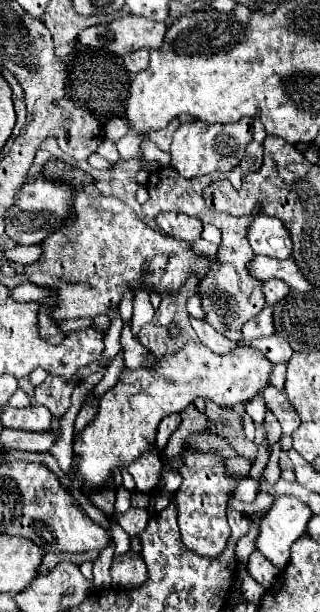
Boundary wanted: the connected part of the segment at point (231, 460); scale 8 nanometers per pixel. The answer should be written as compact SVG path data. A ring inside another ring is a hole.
M224 457L224 461L226 461L226 473L232 475L232 479L236 477L238 481L242 481L242 477L250 475L252 463L248 459L242 459L242 457Z

